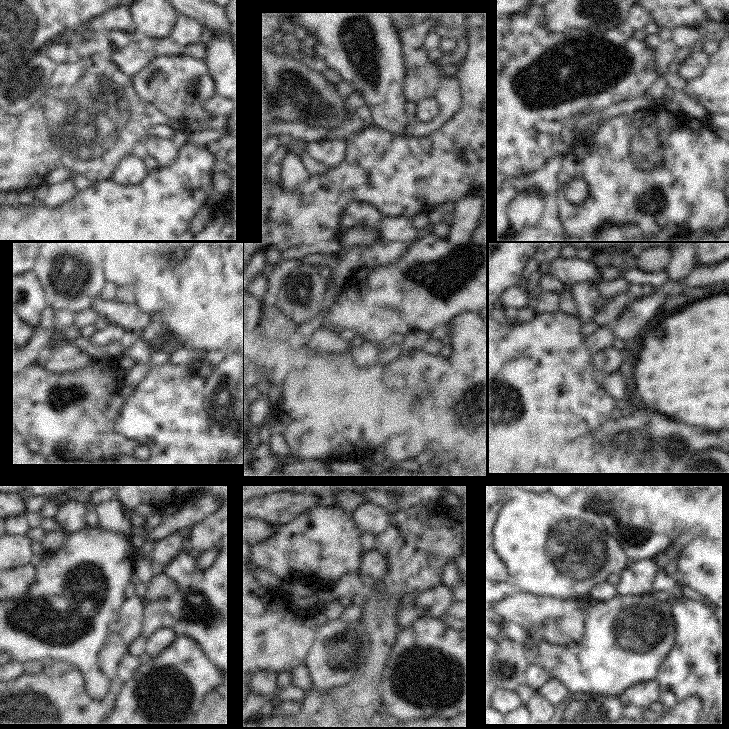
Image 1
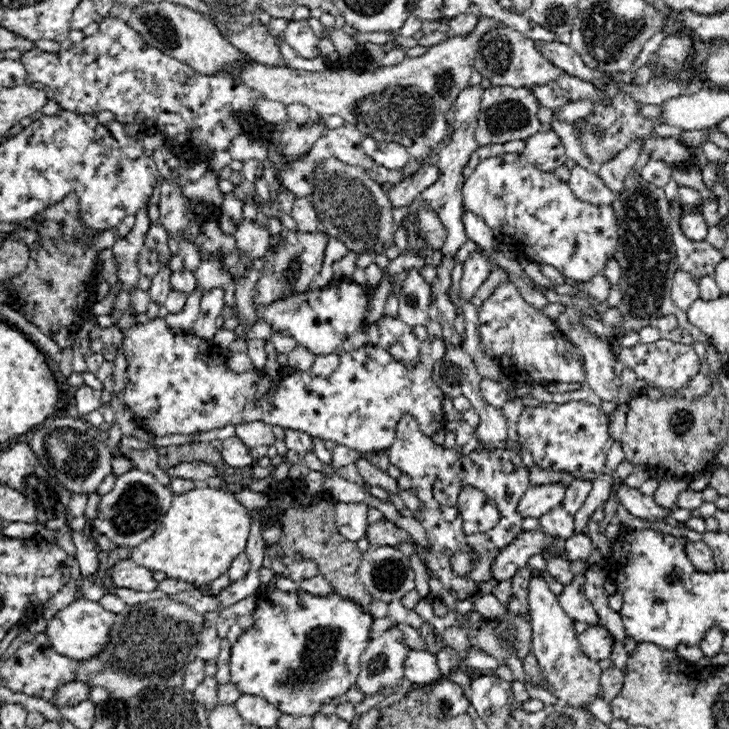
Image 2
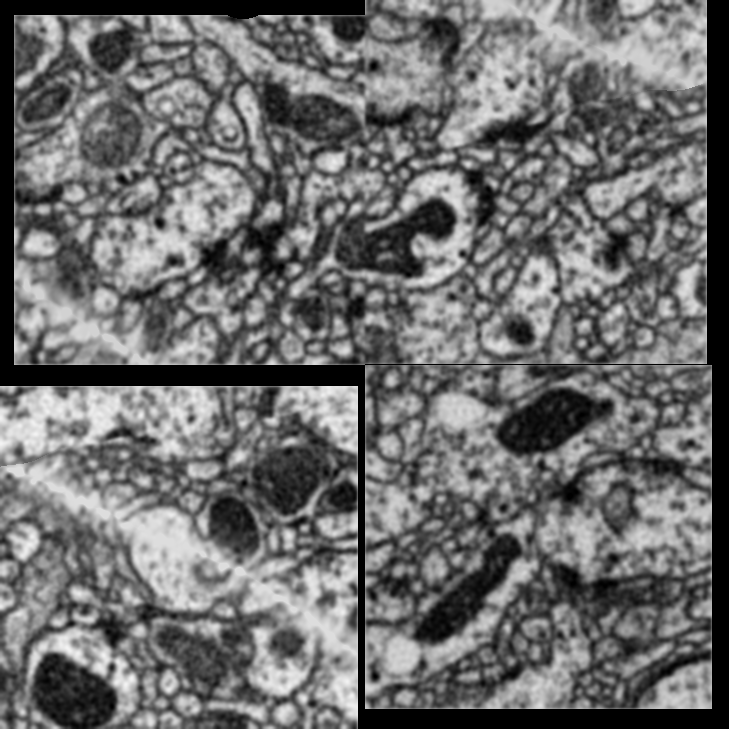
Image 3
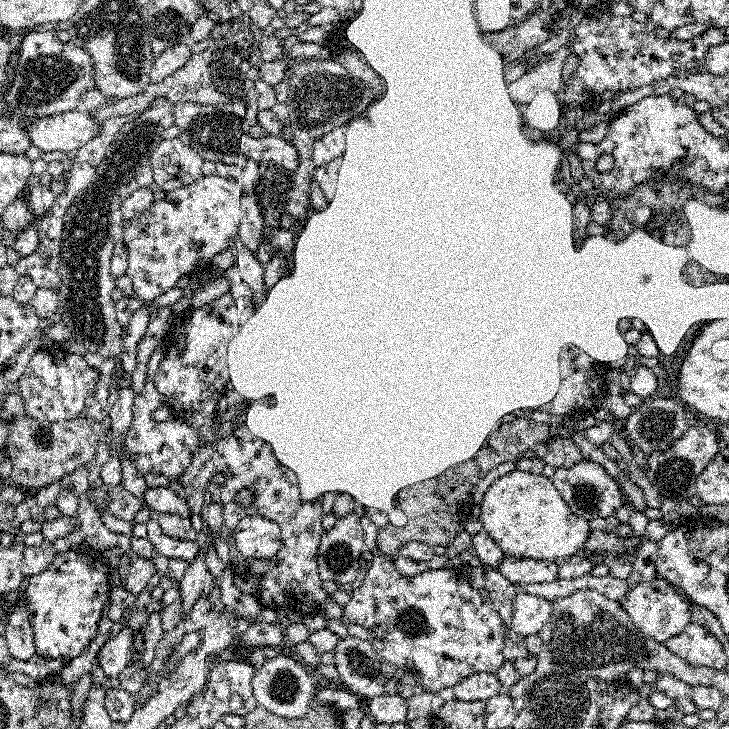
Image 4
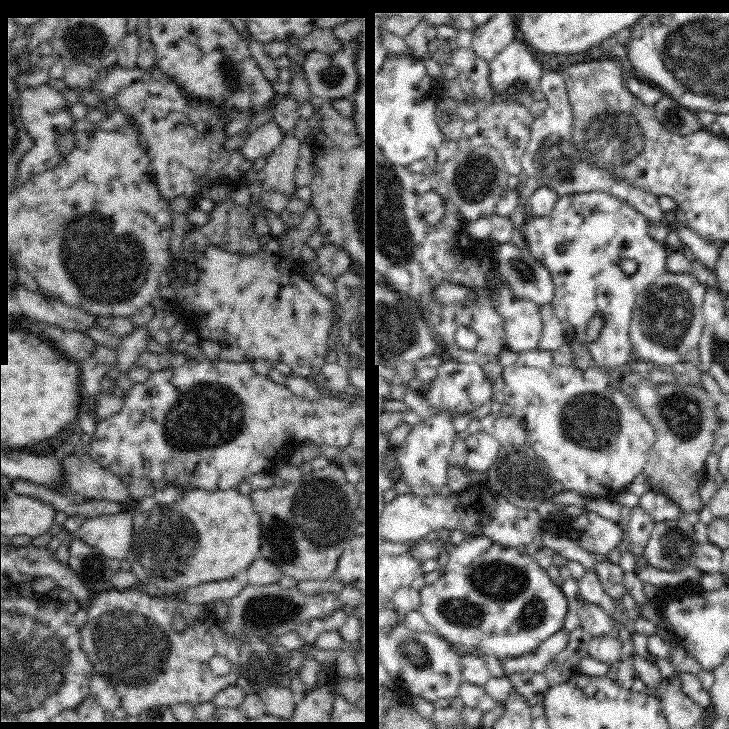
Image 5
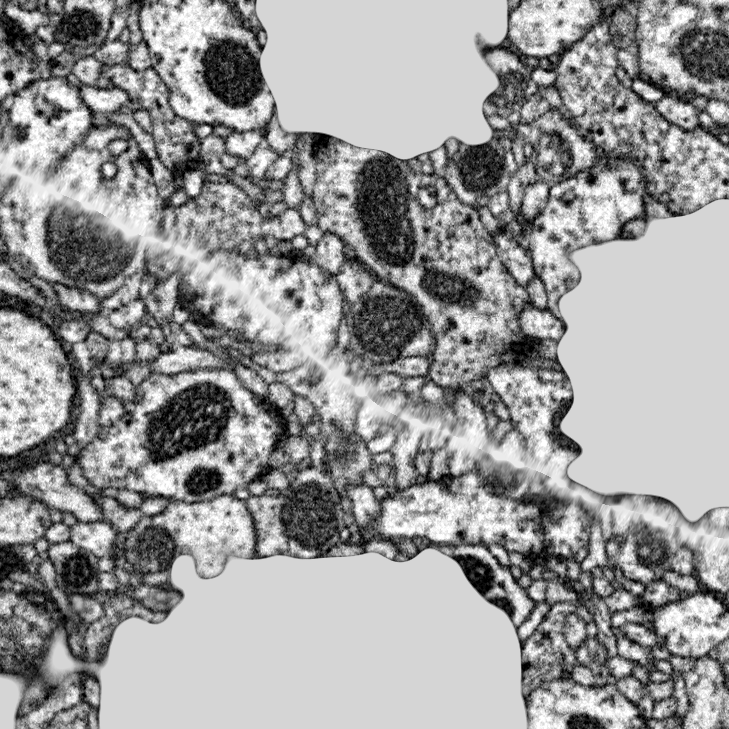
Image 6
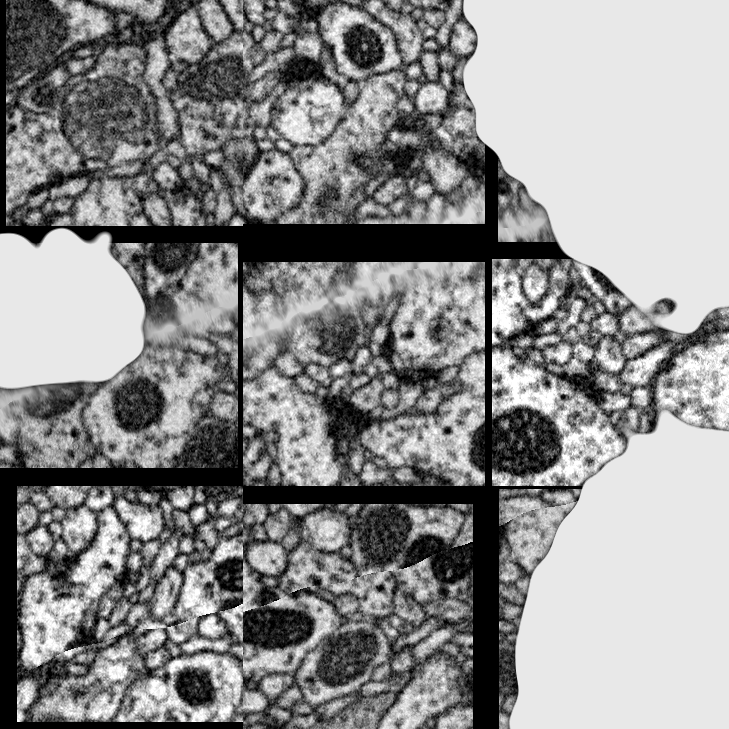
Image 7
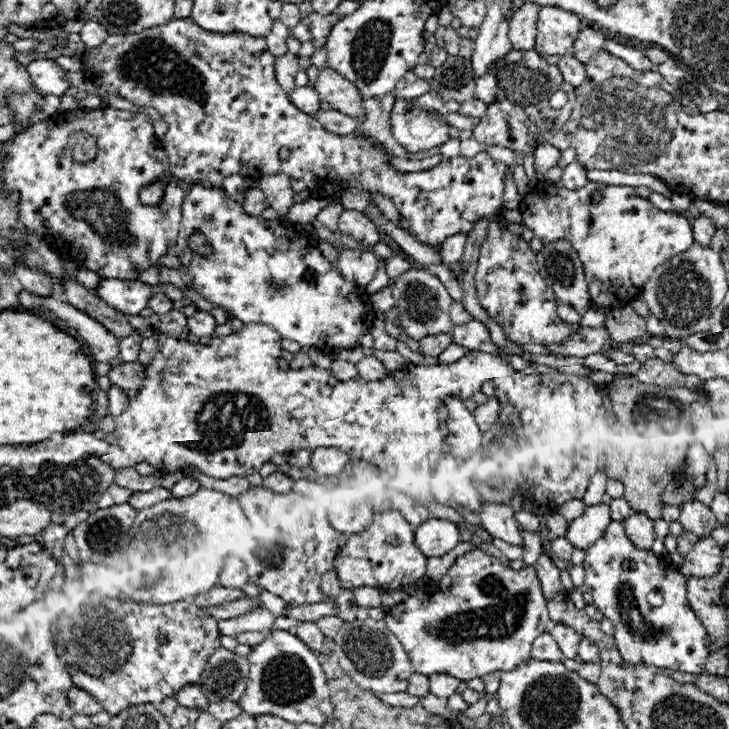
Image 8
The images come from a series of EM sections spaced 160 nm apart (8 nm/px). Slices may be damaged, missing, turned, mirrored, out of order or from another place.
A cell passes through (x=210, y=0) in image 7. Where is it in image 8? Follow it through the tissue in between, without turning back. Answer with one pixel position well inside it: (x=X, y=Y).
(x=522, y=31)

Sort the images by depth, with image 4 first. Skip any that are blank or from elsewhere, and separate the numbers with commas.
4, 2, 3, 1, 8, 7, 5, 6

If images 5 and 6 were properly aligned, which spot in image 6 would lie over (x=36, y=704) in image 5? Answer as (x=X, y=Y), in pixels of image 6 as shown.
(x=27, y=706)

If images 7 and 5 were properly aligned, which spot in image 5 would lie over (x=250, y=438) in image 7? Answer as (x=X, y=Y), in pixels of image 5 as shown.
(x=484, y=418)

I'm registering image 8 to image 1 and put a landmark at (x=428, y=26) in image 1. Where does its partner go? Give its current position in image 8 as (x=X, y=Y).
(x=315, y=14)

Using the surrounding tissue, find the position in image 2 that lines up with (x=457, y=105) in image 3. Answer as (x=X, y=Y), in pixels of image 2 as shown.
(x=610, y=463)

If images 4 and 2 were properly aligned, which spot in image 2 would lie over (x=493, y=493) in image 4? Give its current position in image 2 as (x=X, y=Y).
(x=235, y=508)

